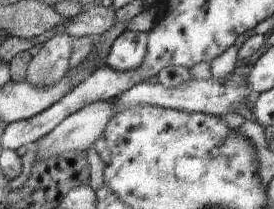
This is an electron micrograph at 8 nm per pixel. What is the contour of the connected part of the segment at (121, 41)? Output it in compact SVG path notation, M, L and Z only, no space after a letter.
M124 30L113 41L109 54L105 57L105 65L112 71L136 71L143 62L146 53L147 32L131 32Z

